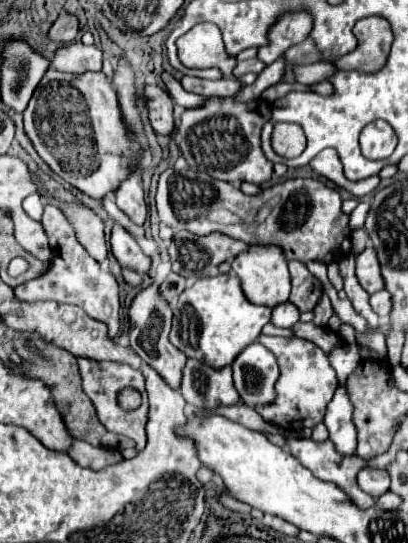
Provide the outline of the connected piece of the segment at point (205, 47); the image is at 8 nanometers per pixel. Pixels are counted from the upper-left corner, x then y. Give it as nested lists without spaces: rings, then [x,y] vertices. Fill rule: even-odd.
[[[197,24],[189,34],[177,40],[179,60],[187,68],[211,68],[219,66],[224,75],[232,75],[235,58],[225,54],[221,34],[215,32],[213,24]]]

